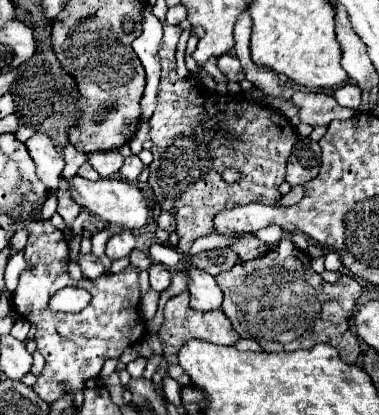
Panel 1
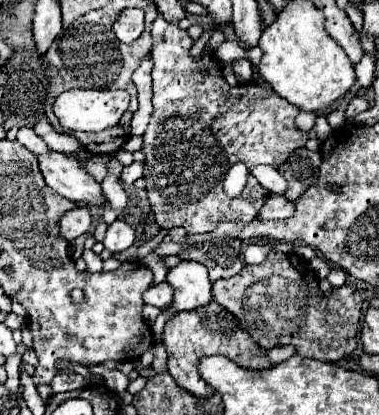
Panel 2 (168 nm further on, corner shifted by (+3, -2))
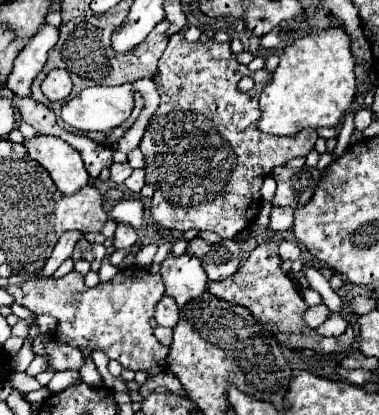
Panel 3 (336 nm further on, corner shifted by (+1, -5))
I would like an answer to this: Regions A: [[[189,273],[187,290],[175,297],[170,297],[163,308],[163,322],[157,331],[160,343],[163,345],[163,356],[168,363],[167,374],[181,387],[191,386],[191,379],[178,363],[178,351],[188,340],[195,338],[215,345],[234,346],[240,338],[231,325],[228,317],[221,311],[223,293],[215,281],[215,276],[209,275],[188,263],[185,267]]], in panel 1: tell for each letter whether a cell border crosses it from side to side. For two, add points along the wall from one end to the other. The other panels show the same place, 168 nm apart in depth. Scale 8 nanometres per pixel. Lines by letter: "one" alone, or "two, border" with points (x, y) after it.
A: two, border (187, 289), (188, 303), (192, 308), (202, 311), (220, 310)

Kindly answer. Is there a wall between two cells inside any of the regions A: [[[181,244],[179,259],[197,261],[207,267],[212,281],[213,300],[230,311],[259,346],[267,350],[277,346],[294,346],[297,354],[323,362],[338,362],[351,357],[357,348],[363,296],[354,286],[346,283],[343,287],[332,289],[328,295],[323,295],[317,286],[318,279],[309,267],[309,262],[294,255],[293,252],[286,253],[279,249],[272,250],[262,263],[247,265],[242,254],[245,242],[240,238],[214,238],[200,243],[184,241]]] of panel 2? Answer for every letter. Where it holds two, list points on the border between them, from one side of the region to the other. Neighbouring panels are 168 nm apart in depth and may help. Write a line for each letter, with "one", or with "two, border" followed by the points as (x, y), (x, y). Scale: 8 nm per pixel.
A: two, border (245, 263), (233, 276), (212, 282)

